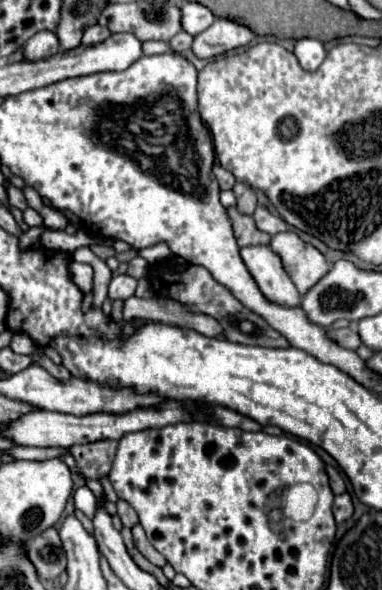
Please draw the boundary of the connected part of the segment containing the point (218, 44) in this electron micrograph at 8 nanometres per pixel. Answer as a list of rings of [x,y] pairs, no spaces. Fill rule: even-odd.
[[[215,18],[215,22],[207,30],[193,38],[191,50],[197,58],[211,58],[227,50],[247,46],[253,42],[253,38],[255,34],[247,26],[241,26],[227,18]]]

